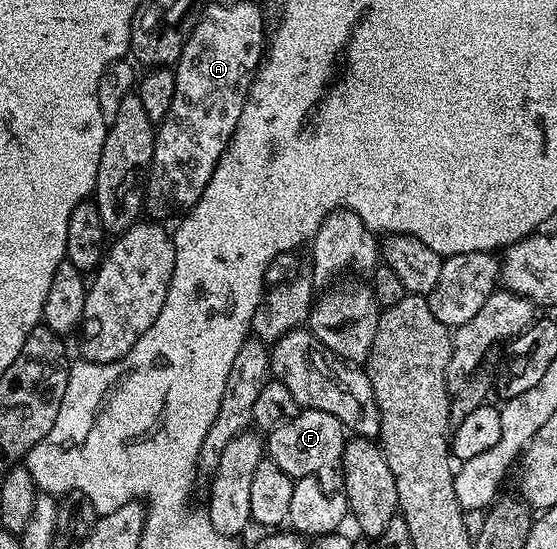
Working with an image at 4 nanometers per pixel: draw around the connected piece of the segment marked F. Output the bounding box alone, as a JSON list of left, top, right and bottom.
[265,408,348,492]

